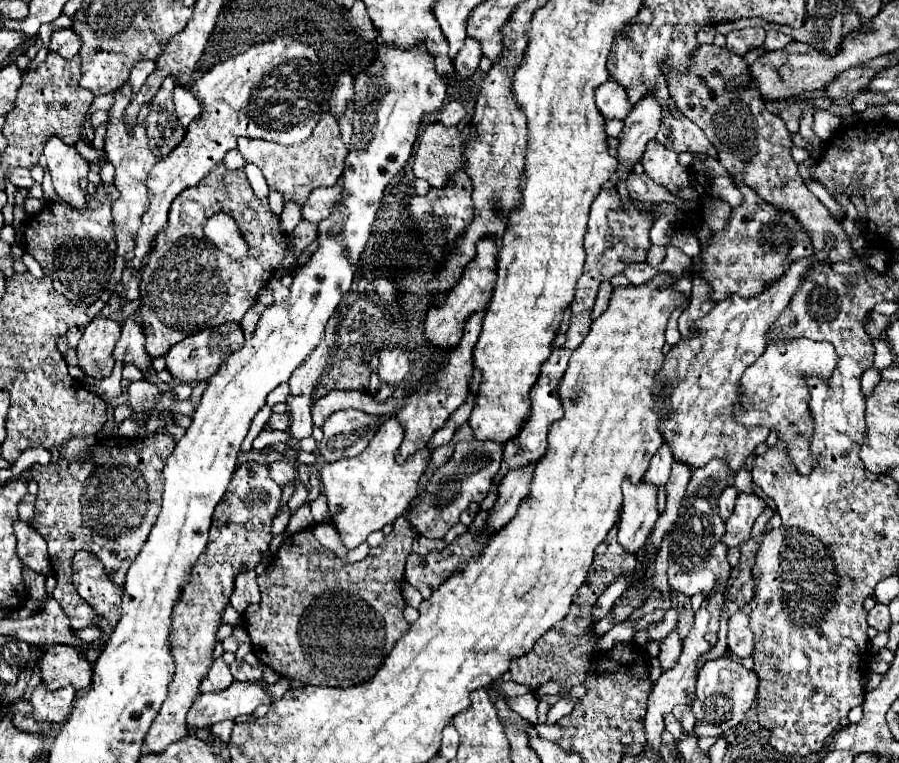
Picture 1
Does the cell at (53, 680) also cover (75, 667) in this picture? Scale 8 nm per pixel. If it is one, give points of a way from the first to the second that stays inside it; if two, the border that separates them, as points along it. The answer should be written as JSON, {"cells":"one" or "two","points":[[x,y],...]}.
{"cells":"one","points":[[62,674]]}

